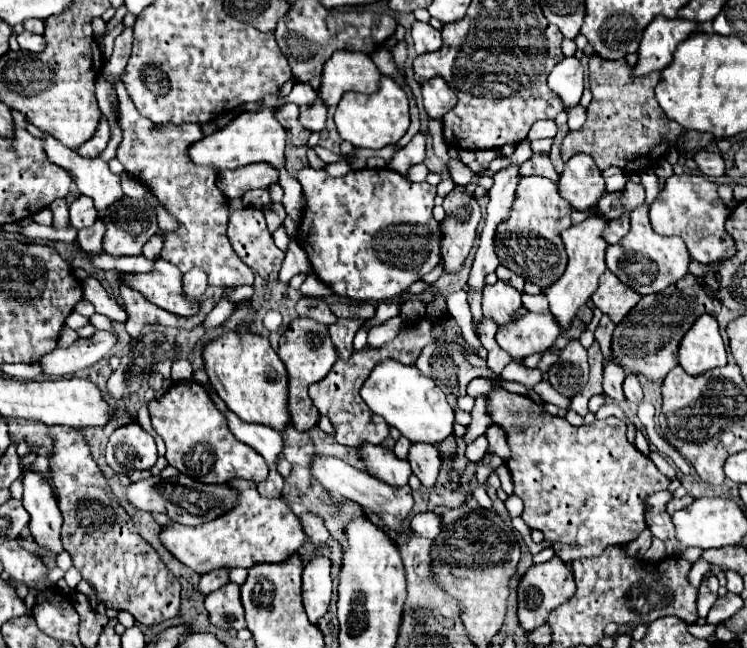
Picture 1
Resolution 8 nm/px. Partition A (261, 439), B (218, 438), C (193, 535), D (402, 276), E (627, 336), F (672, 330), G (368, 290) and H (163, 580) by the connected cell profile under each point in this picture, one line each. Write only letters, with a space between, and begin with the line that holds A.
A
B
C
D G
E F
H

